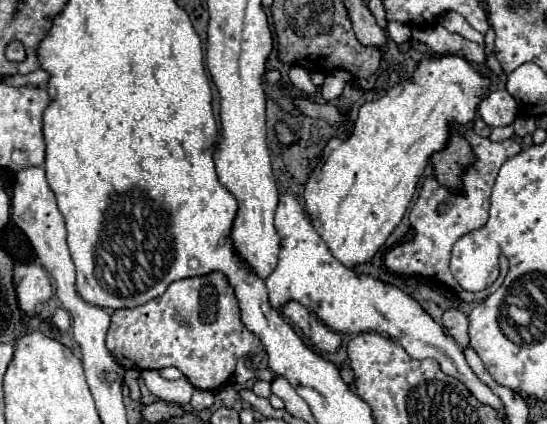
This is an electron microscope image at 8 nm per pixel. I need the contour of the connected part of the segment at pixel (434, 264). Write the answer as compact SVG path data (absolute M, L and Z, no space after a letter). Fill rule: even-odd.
M472 130L466 132L466 140L468 140L468 144L472 146L472 150L476 154L476 164L470 168L470 176L464 178L464 192L454 194L448 188L440 186L434 178L426 178L424 184L422 184L422 190L418 194L418 200L414 202L414 206L410 210L414 240L402 243L400 246L395 246L389 250L384 256L384 265L389 272L399 276L430 278L430 280L438 280L442 284L448 284L450 288L456 290L456 294L464 302L476 302L476 300L482 300L488 294L492 294L504 282L509 269L509 261L504 256L500 257L500 276L498 276L498 280L490 288L486 288L484 292L470 294L470 292L462 290L458 286L458 282L454 280L454 276L450 274L450 268L448 268L450 250L452 250L452 246L458 238L462 238L464 234L468 234L468 232L486 224L488 208L490 208L490 192L492 192L492 186L494 186L496 174L508 158L512 158L520 152L520 144L514 142L514 140L490 142L488 138L482 138L482 136L474 134Z

